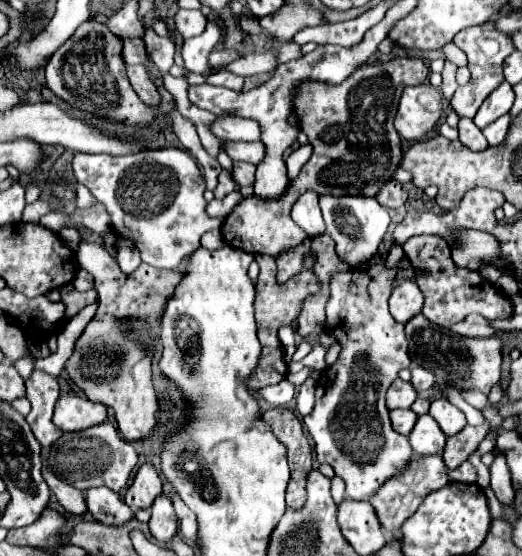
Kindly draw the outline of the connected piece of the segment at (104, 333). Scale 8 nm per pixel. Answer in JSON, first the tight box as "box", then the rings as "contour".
{"box":[64,241,182,441],"contour":[[[88,241],[80,243],[76,257],[96,279],[100,307],[84,335],[78,339],[76,349],[64,367],[66,375],[78,389],[84,391],[90,401],[100,401],[114,409],[118,429],[126,441],[144,441],[154,433],[158,423],[158,401],[150,379],[152,353],[126,337],[118,327],[118,319],[126,315],[142,317],[148,321],[160,319],[168,297],[172,297],[174,287],[182,279],[182,273],[160,271],[142,263],[132,275],[124,275],[104,245]]]}

